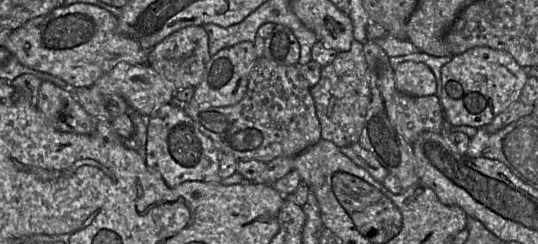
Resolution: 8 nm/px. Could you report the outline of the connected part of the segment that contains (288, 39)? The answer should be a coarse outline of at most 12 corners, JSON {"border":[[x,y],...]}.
{"border":[[276,25],[264,57],[298,65],[300,45],[288,27]]}

